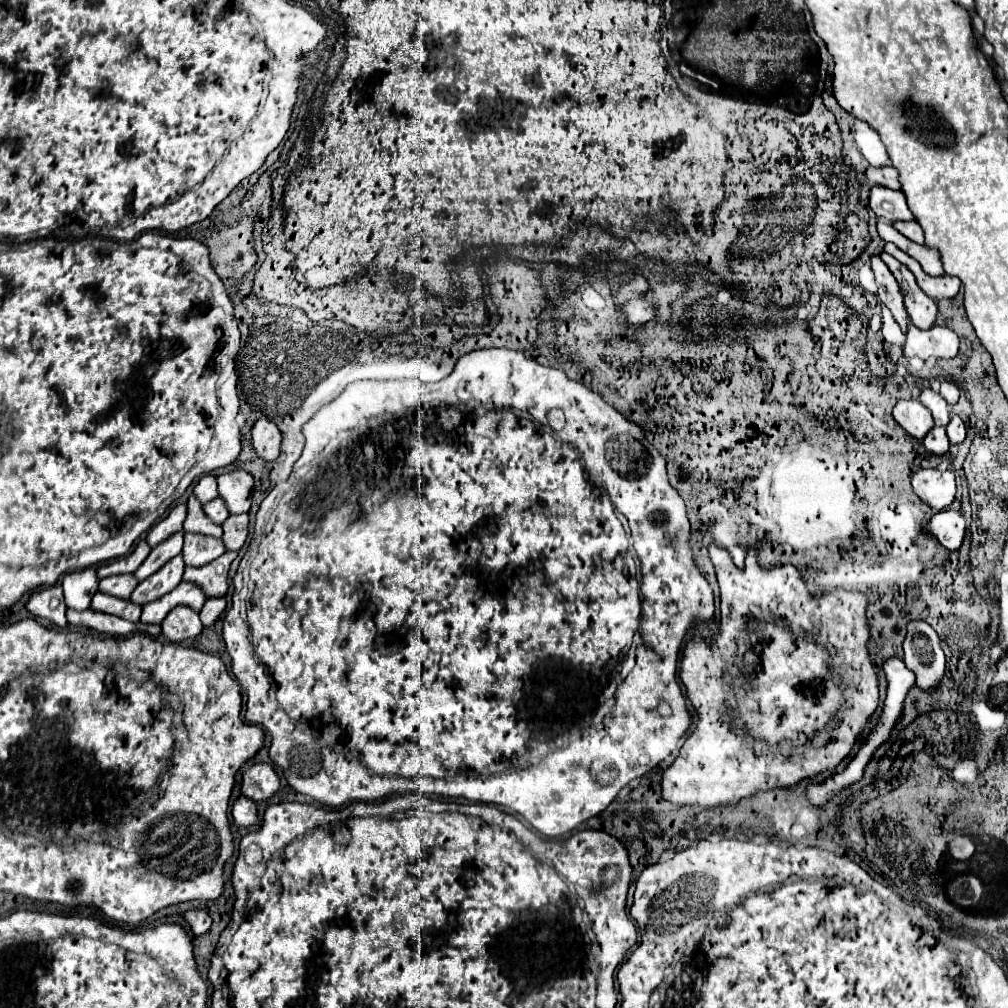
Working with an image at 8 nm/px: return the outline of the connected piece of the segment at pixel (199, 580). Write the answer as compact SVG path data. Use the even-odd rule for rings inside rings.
M226 551L218 559L202 567L186 567L184 579L200 585L208 597L220 597L228 591L228 571L236 559L236 551Z

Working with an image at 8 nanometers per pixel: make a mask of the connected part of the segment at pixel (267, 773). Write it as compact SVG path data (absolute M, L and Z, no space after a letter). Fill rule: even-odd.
M254 763L242 773L242 795L252 801L266 801L280 789L280 779L268 763Z

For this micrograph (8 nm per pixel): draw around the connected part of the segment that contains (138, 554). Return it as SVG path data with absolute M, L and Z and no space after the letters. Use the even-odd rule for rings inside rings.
M142 539L130 555L124 555L106 565L100 565L98 577L102 579L102 577L110 577L110 575L120 575L120 573L134 573L140 567L140 563L148 557L148 553L150 553L150 545Z

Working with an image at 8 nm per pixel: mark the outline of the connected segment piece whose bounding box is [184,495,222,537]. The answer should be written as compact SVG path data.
M190 495L190 499L188 499L188 517L184 521L184 531L222 537L222 527L216 525L214 521L208 521L208 517L202 509L202 503L196 499L196 495Z

